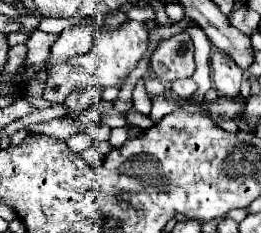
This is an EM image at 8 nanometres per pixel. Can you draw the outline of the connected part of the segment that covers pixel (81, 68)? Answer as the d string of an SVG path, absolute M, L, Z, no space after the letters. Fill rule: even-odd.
M128 20L124 22L122 30L104 34L106 38L96 38L94 46L82 54L82 56L74 56L74 60L68 60L60 66L52 66L48 68L48 78L42 94L45 100L50 104L62 104L66 100L66 96L76 90L76 88L86 88L86 86L116 86L120 82L120 78L124 80L140 62L140 58L144 56L146 48L148 48L148 32L146 32L146 24L144 22L134 22Z

